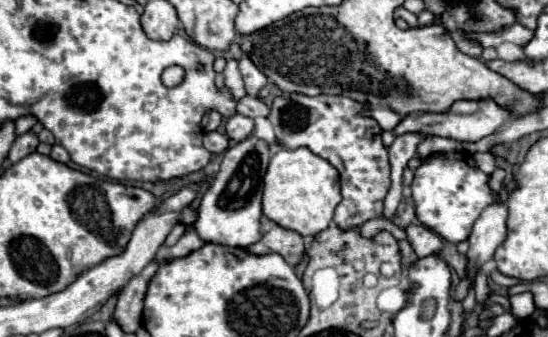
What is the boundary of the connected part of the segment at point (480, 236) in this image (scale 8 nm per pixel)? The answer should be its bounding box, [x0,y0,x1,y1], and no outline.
[469,201,507,275]

